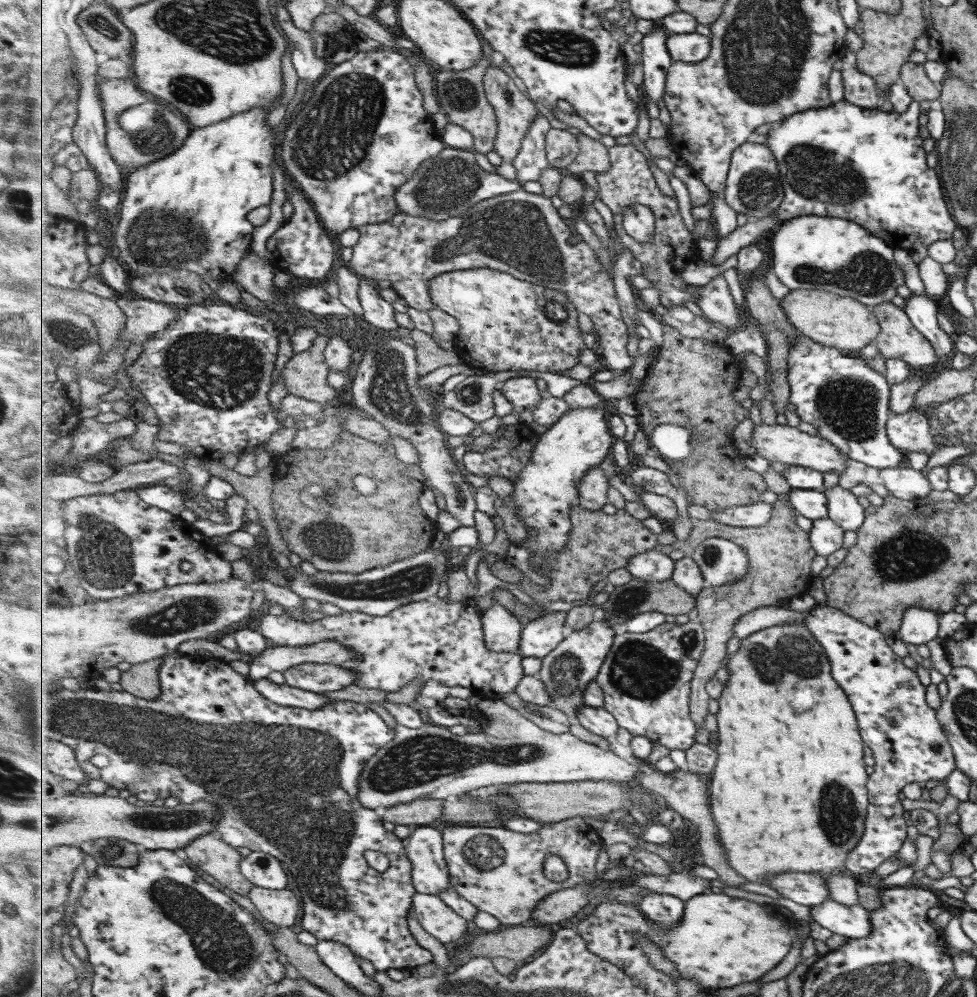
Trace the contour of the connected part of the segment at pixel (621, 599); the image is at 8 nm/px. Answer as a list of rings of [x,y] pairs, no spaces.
[[[631,578],[628,583],[616,586],[609,595],[609,600],[602,605],[601,612],[598,611],[598,616],[607,619],[612,627],[617,626],[617,624],[626,624],[635,615],[642,615],[647,612],[661,612],[673,616],[689,614],[693,608],[696,609],[697,603],[696,596],[691,596],[685,592],[672,578],[663,582],[649,582]]]

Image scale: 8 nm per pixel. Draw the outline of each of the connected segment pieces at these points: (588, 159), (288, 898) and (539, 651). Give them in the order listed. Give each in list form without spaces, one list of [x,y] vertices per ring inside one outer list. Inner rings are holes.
[[[579,135],[580,153],[578,157],[564,169],[565,174],[579,177],[582,172],[591,170],[604,173],[611,170],[610,151],[600,140]]]
[[[255,885],[249,894],[258,912],[277,926],[293,926],[299,916],[299,900],[291,890],[273,890]]]
[[[550,612],[532,620],[522,630],[520,652],[523,657],[544,659],[563,642],[568,612]]]

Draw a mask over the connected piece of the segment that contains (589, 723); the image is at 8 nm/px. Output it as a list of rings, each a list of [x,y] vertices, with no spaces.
[[[587,704],[579,707],[577,722],[585,729],[597,734],[606,740],[613,740],[619,730],[620,724],[614,714],[605,707],[589,706]]]

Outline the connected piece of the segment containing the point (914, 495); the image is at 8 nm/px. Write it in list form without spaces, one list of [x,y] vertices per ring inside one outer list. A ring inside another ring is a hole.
[[[909,466],[878,470],[883,487],[889,495],[900,500],[926,499],[931,491],[927,478],[922,471],[912,470]]]

